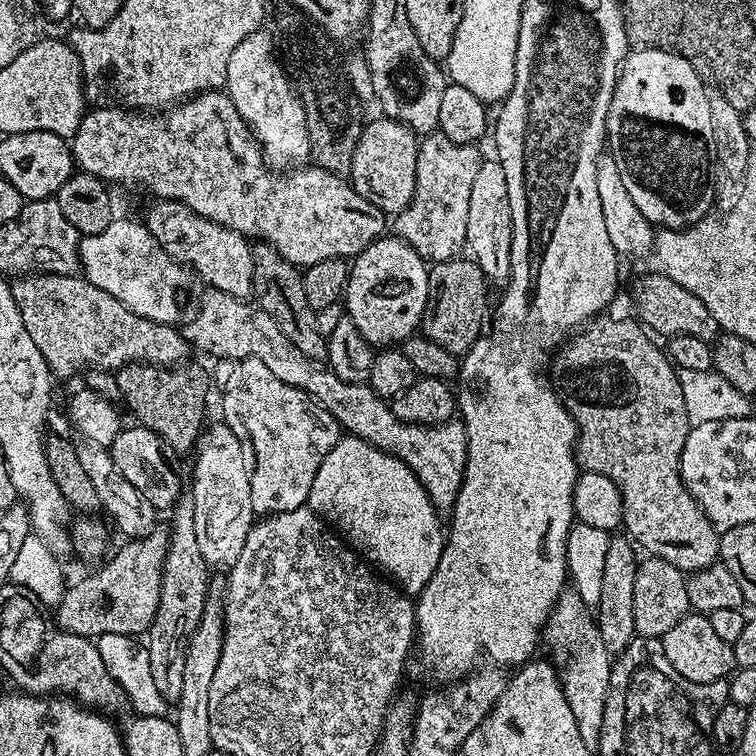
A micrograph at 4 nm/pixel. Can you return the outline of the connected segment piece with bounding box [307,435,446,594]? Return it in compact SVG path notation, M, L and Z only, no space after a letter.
M345 435L330 450L330 454L322 458L322 466L318 466L318 474L314 474L314 486L310 486L307 507L335 529L369 565L375 566L381 573L389 572L384 574L391 577L405 593L419 594L426 582L430 582L440 561L446 536L436 517L439 516L438 510L420 485L420 479L397 456L378 450L357 436Z

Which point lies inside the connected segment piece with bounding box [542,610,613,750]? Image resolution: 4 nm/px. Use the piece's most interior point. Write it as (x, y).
(586, 681)

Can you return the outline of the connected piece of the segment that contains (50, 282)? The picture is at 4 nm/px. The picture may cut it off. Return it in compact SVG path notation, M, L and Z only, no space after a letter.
M49 272L47 274L28 274L23 278L16 278L11 281L12 293L14 294L14 302L18 306L18 314L22 314L22 326L26 326L26 334L30 334L30 338L34 342L34 346L38 346L38 350L42 354L42 358L48 364L48 368L57 376L72 376L79 370L83 364L89 364L92 370L115 370L124 368L127 364L154 364L157 368L170 368L179 365L181 362L189 359L190 345L184 339L183 331L179 327L171 324L159 324L151 321L150 318L140 317L138 314L131 312L122 302L118 302L118 298L114 298L114 294L106 294L106 290L98 290L98 286L94 286L91 282L84 279L83 275L73 274L63 276L57 272Z

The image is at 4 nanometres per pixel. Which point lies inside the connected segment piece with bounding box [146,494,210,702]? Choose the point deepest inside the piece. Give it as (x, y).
(184, 590)

